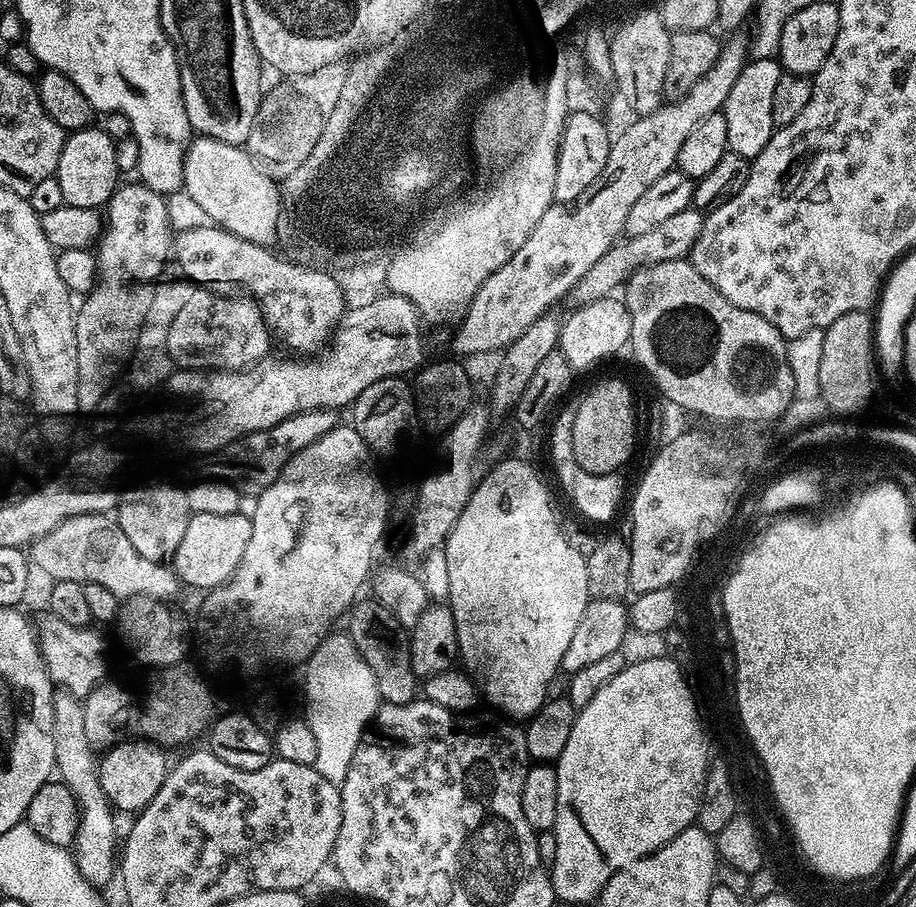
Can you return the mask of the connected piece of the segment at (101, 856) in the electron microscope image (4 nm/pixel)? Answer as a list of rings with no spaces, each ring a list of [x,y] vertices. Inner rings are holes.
[[[57,695],[54,699],[54,754],[55,771],[70,790],[80,811],[80,821],[74,841],[74,857],[86,882],[97,890],[103,889],[118,872],[118,840],[116,844],[116,820],[112,804],[106,798],[100,781],[98,758],[84,733],[84,706],[71,695]]]

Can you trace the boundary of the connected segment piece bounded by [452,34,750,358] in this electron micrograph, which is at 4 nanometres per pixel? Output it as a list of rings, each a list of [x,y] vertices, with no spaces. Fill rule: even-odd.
[[[740,34],[733,35],[729,40],[732,41],[721,47],[718,62],[714,62],[714,66],[698,80],[690,94],[686,94],[681,100],[665,102],[658,110],[646,116],[636,116],[633,124],[620,137],[616,136],[611,141],[609,157],[601,176],[571,207],[567,203],[553,203],[552,207],[546,210],[546,214],[538,218],[538,226],[530,230],[530,238],[526,238],[526,242],[518,246],[516,253],[494,274],[490,274],[486,282],[482,282],[478,294],[474,294],[474,298],[459,317],[460,325],[452,336],[452,348],[457,352],[453,353],[457,357],[480,356],[483,352],[499,353],[509,348],[515,340],[522,338],[522,334],[526,334],[526,330],[530,330],[530,326],[534,326],[534,322],[538,322],[540,316],[551,309],[548,308],[551,304],[562,299],[567,292],[569,295],[586,274],[586,270],[590,270],[590,266],[594,266],[594,262],[598,262],[598,258],[602,258],[602,254],[606,254],[606,250],[610,250],[612,245],[621,239],[626,214],[630,214],[630,206],[634,206],[634,202],[638,202],[638,198],[642,198],[642,194],[646,194],[646,190],[650,190],[650,186],[654,186],[654,182],[658,182],[662,174],[676,168],[678,150],[682,150],[682,142],[686,142],[686,138],[690,138],[690,133],[698,130],[698,126],[702,126],[702,122],[710,118],[710,114],[723,109],[730,89],[734,87],[734,82],[738,82],[738,74],[742,74],[750,56],[750,44],[745,37],[743,40]]]

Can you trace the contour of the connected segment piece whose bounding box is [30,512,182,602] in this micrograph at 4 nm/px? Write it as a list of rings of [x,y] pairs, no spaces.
[[[107,512],[66,518],[66,522],[54,526],[50,534],[42,534],[42,538],[32,541],[30,560],[49,576],[49,581],[106,586],[106,590],[119,596],[121,601],[145,596],[172,602],[182,591],[175,571],[167,563],[150,562],[150,558],[142,558],[142,554],[134,550],[126,534],[122,534],[122,526],[118,526],[115,515]]]

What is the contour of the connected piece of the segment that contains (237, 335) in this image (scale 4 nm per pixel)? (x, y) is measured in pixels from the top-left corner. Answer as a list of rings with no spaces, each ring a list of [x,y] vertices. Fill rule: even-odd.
[[[198,286],[191,300],[184,303],[182,310],[175,315],[172,322],[171,349],[167,353],[170,360],[184,370],[203,370],[205,372],[241,372],[244,368],[265,359],[269,355],[270,333],[264,326],[260,307],[255,300],[243,298],[235,300],[232,294],[221,294],[211,287]]]

